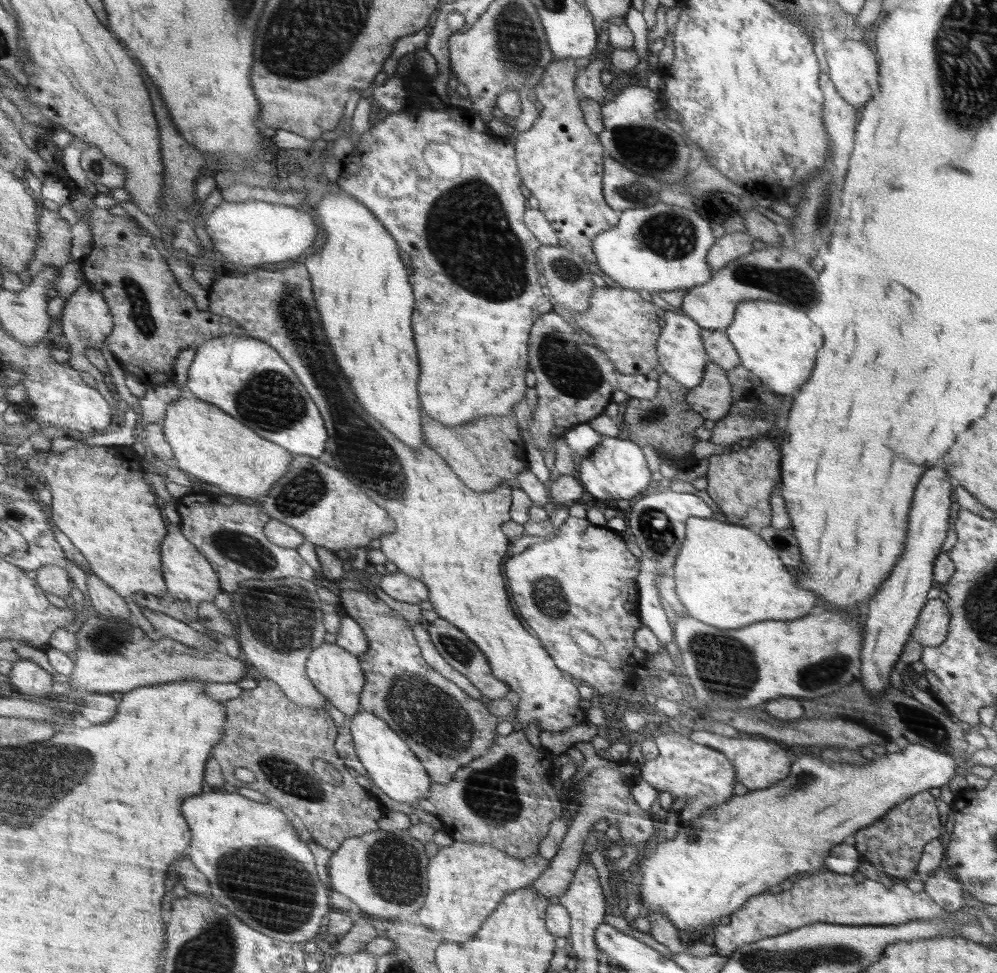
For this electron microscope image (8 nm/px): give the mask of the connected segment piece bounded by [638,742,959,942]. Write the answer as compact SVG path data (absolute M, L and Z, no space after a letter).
M912 742L900 752L887 752L884 757L878 756L868 764L827 762L810 754L803 755L792 764L792 776L788 776L788 780L780 780L780 784L774 784L772 788L732 796L726 804L697 816L693 820L695 837L679 824L674 838L655 844L653 853L640 864L638 895L643 908L663 912L684 942L689 938L697 939L707 926L740 910L750 897L764 895L770 886L780 885L788 876L824 870L826 854L838 844L851 840L855 832L871 826L911 796L929 788L947 786L957 766L959 762L951 754Z

